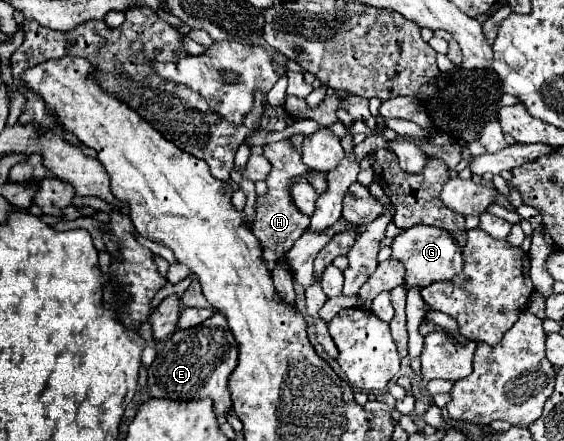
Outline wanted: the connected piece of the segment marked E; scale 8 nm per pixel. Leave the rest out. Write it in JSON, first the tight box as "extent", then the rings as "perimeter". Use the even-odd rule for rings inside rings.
{"extent":[147,312,239,416],"perimeter":[[[215,312],[203,324],[193,326],[191,330],[177,330],[171,338],[167,338],[163,350],[157,354],[153,364],[149,366],[147,390],[153,398],[169,398],[169,400],[213,400],[213,412],[217,416],[227,414],[233,406],[229,394],[229,374],[233,374],[239,358],[239,346],[229,330],[227,318],[221,312]]]}

